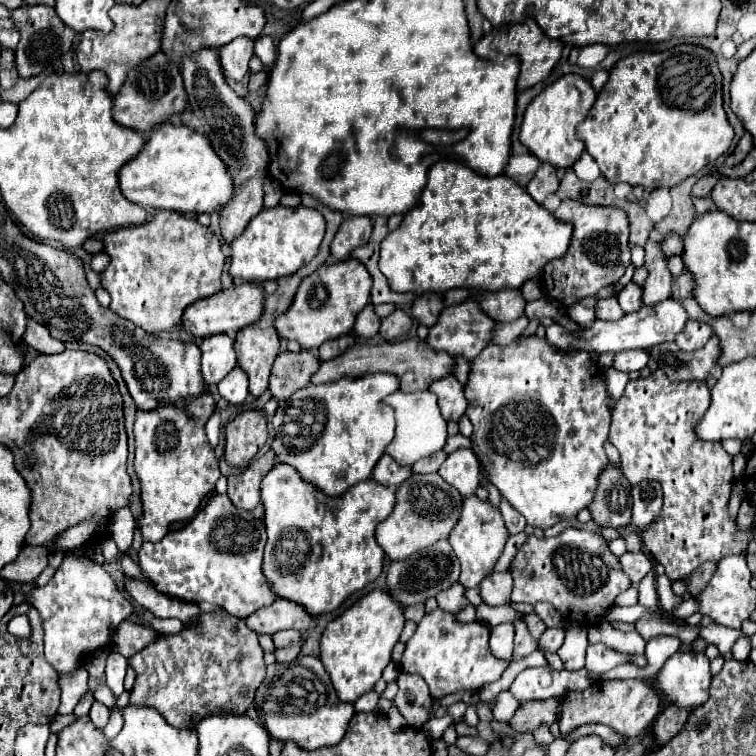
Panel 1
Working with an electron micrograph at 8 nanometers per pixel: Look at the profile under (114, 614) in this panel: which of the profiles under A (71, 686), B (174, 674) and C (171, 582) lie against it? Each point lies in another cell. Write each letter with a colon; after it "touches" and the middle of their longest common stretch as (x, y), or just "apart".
A: touches (73, 672)
B: apart
C: apart

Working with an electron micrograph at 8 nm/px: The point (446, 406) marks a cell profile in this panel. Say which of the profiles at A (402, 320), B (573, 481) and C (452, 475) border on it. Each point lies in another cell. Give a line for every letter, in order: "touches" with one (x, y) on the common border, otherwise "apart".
A: apart
B: touches (466, 398)
C: apart

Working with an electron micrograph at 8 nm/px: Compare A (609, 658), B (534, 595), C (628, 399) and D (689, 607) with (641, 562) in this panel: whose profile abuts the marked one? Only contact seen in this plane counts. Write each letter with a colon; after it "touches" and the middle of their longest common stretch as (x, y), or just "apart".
A: apart
B: touches (624, 571)
C: touches (649, 555)
D: apart

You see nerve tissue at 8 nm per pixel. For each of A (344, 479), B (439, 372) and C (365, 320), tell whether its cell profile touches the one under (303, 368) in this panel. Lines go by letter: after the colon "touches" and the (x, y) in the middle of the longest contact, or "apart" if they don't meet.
A: touches (293, 392)
B: touches (313, 372)
C: apart

